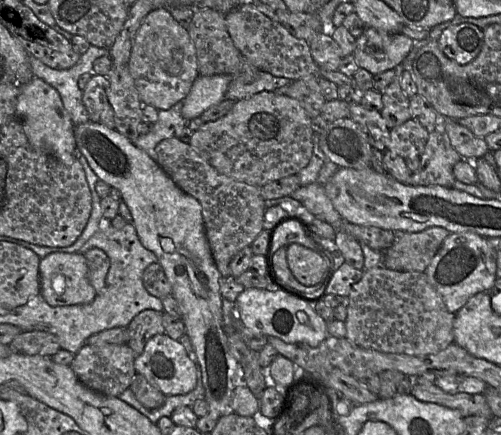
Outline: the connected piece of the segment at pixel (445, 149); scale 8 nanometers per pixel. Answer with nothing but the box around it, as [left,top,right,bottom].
[409,131,461,187]

